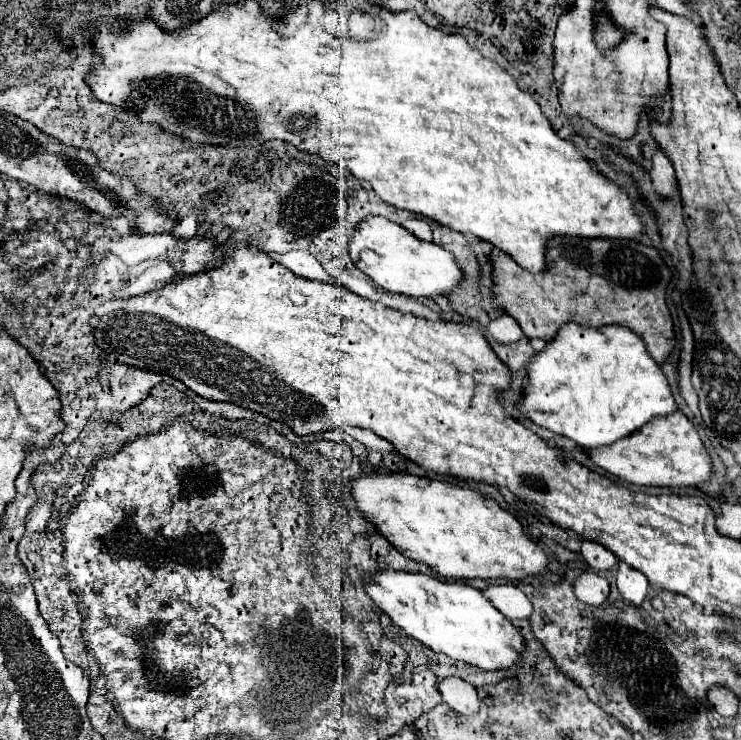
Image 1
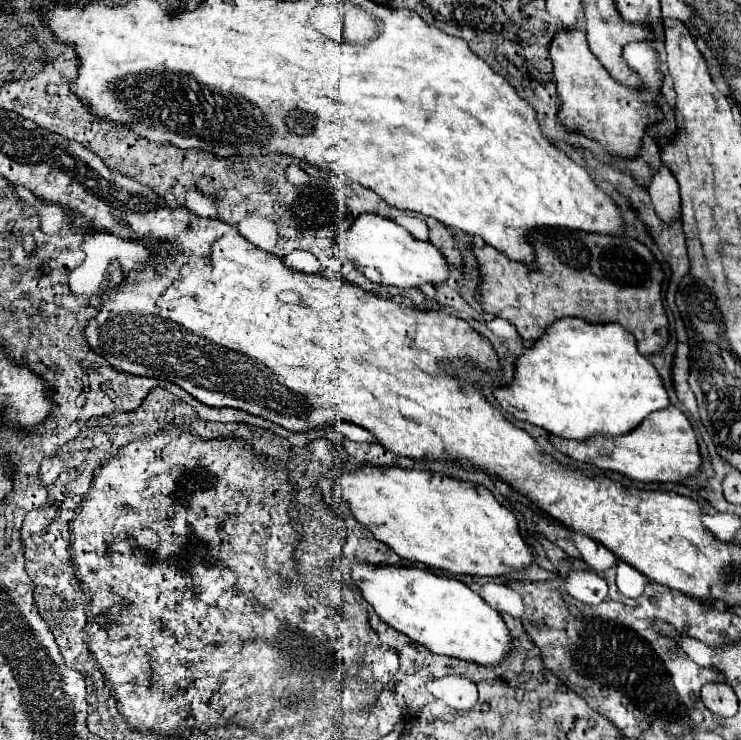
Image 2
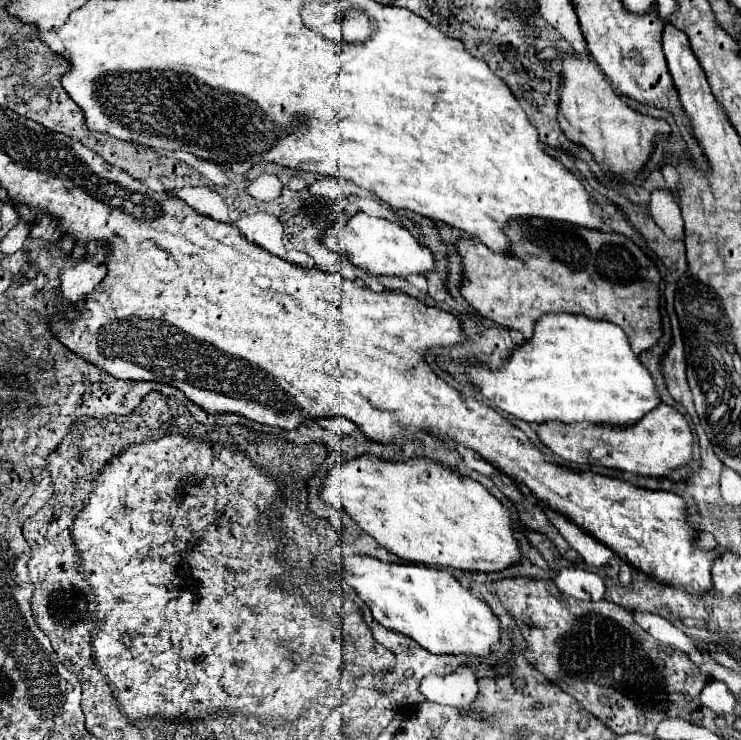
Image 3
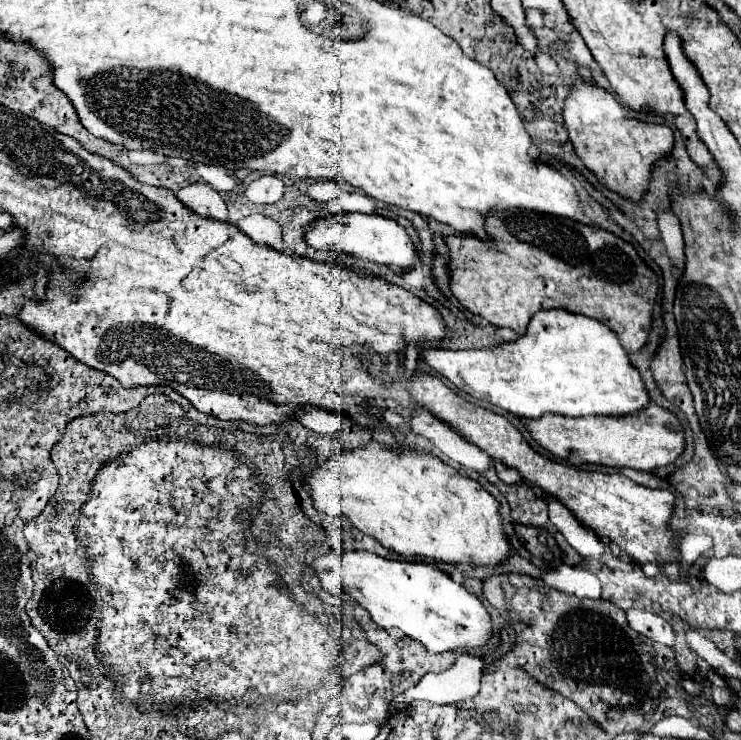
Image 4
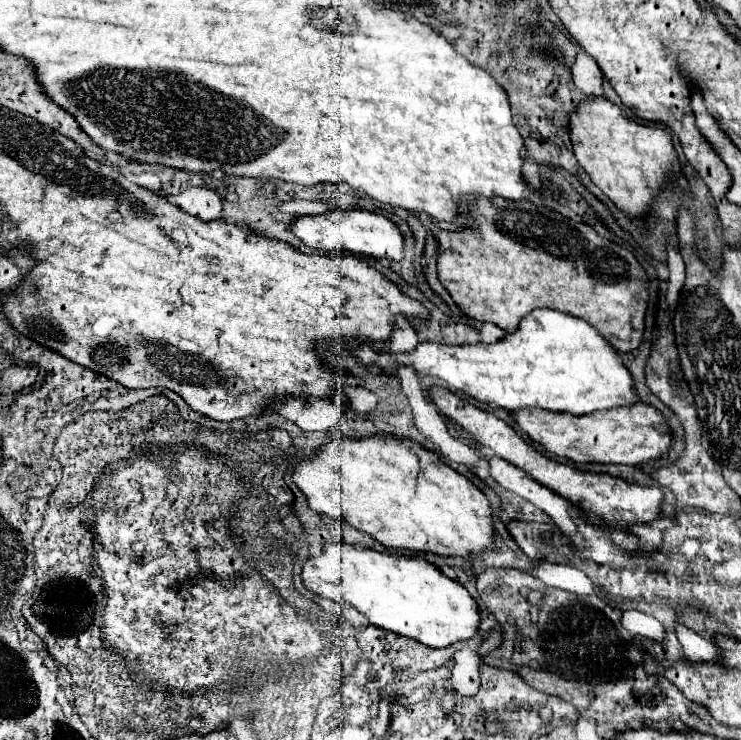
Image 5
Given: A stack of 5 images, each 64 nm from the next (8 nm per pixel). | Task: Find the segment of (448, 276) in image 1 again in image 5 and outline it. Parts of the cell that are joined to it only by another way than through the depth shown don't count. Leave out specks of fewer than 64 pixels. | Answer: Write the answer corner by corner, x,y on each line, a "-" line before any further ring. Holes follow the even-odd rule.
328,210
324,214
316,216
298,216
290,222
290,230
296,238
300,238
306,246
314,250
348,250
348,252
358,252
358,254
368,254
368,256
384,256
384,258
394,258
400,260
404,252
404,240
396,228
394,222
388,218
368,212
368,210

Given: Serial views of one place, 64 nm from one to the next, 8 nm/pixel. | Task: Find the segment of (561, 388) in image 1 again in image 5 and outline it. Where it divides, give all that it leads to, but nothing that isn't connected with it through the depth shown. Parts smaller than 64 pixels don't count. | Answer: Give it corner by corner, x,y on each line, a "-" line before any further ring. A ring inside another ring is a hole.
536,308
534,312
528,312
524,318
522,318
522,324
518,324
518,332
510,332
506,334
502,340
494,342
494,344
442,344
442,342
420,342
412,352
404,352
404,354
396,354
396,358
392,358
390,354
378,354
374,352
374,348
370,344
362,344
362,348
350,348
350,356
364,364
364,366
370,366
370,368
376,368
378,372
386,374
386,376
396,376
396,370
398,366
410,366
414,370
416,376
436,376
444,382
448,382
452,388
480,400
480,402
494,402
506,410
520,410
520,408
542,408
542,410
552,410
552,412
568,412
568,414
590,414
590,412
596,412
596,410
608,410
608,408
618,408
618,406
630,406
630,404
636,404
638,398
636,398
636,392
634,392
634,386
632,386
632,376
630,372
626,370
626,366
622,364
618,352
608,344
608,340
604,340
596,328
592,328
588,322
584,320
578,320
574,316
568,316
568,314
562,314
558,310
548,310
548,308

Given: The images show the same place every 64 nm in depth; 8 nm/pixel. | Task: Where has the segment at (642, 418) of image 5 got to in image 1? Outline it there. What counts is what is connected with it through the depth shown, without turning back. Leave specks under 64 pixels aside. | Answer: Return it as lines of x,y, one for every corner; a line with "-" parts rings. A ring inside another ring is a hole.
682,414
656,416
650,424
644,424
634,436
616,440
606,448
582,448
590,460
602,470
616,474
618,478
636,486
696,486
708,480
712,472
710,456
700,442
694,424

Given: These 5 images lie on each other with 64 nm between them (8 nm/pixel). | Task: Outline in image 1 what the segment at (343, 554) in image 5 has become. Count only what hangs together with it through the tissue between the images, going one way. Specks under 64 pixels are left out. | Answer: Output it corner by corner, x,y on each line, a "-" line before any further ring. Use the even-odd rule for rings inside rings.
382,570
378,574
364,574
362,588
374,604
390,616
394,626
434,652
454,660
464,660
482,670
502,670
514,668
524,652
524,640
512,622
498,612
480,590
464,582
444,582
418,572

